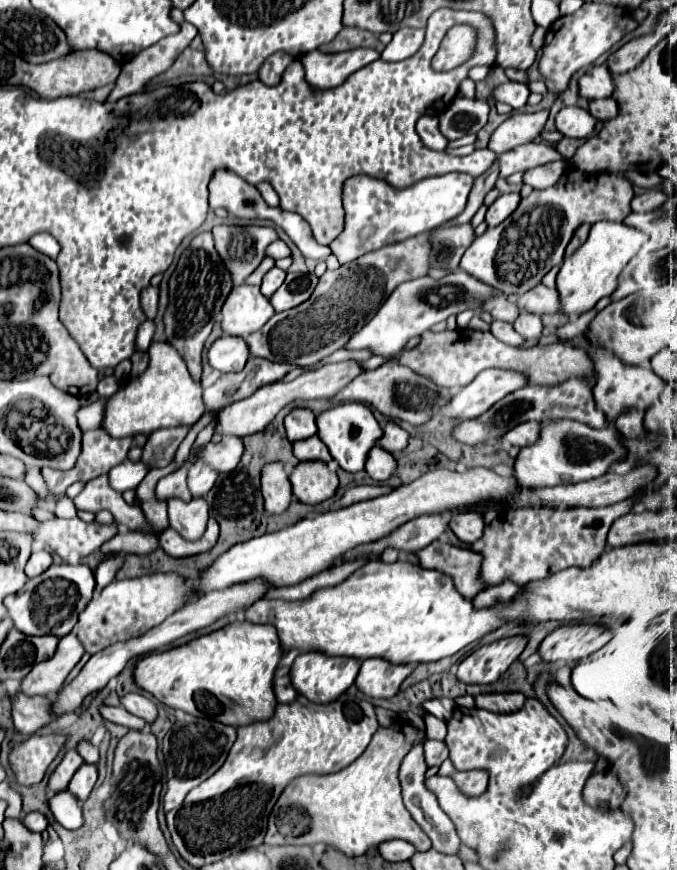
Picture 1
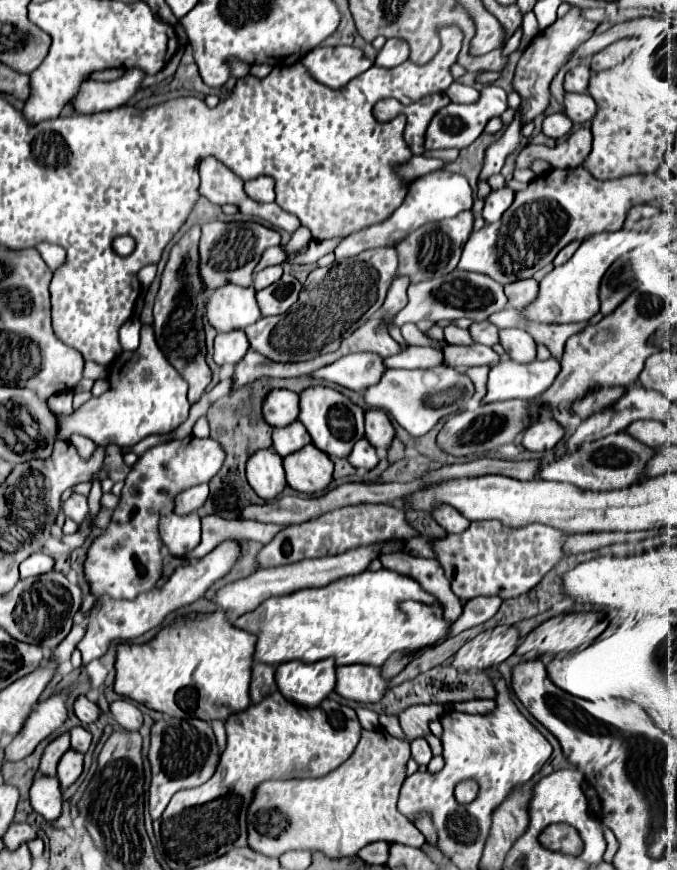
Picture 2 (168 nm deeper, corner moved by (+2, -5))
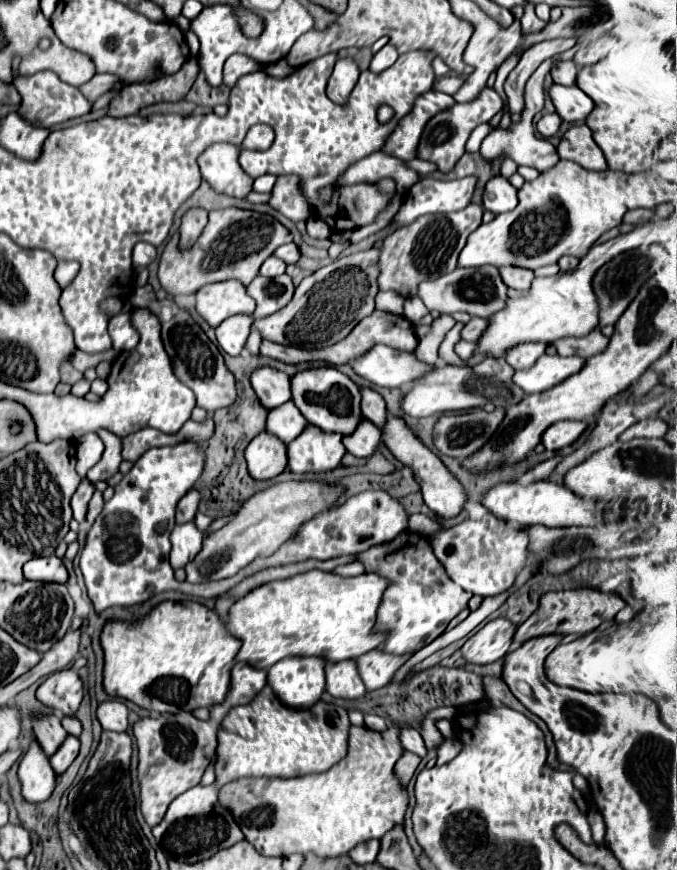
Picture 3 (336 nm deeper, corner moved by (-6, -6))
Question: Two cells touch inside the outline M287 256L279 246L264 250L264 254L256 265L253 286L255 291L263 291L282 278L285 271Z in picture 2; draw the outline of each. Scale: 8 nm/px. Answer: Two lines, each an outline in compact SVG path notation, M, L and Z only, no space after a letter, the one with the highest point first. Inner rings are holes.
M272 246L266 250L264 250L264 254L258 265L256 265L255 273L262 271L262 269L266 269L266 267L271 267L274 265L286 265L287 256L282 252L282 248L279 246Z
M274 265L266 267L262 271L254 273L253 286L255 291L263 291L266 287L271 287L282 278L285 271L285 265Z

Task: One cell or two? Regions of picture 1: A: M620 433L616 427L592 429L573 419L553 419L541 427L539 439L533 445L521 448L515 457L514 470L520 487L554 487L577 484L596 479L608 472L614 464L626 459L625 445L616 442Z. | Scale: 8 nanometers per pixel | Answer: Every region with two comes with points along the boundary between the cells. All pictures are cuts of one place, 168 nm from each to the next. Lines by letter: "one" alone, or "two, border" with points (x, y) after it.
A: one

